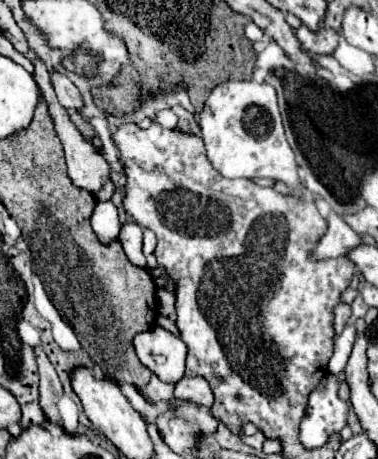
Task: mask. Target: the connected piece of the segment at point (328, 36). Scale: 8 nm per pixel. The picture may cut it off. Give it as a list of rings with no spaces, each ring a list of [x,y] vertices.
[[[304,24],[296,30],[296,36],[310,54],[332,54],[334,48],[338,46],[338,40],[340,40],[338,30],[334,30],[334,28],[324,28],[322,26],[320,30],[312,32]]]

